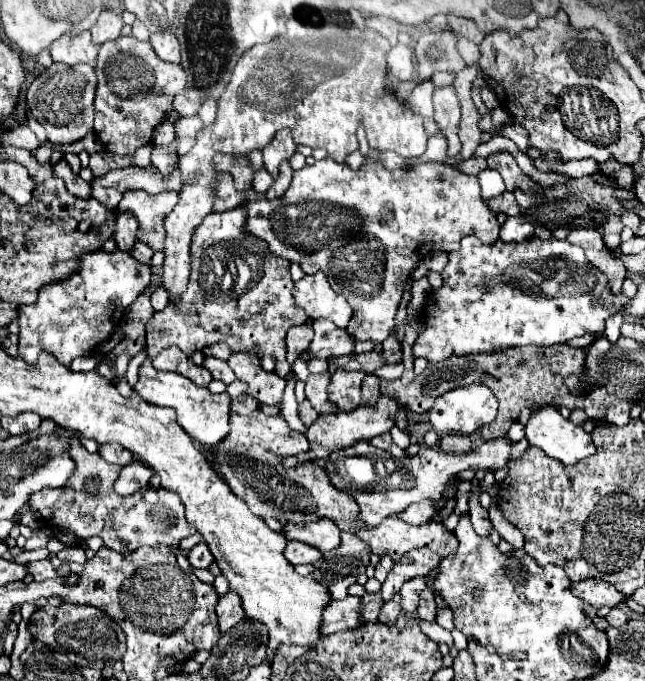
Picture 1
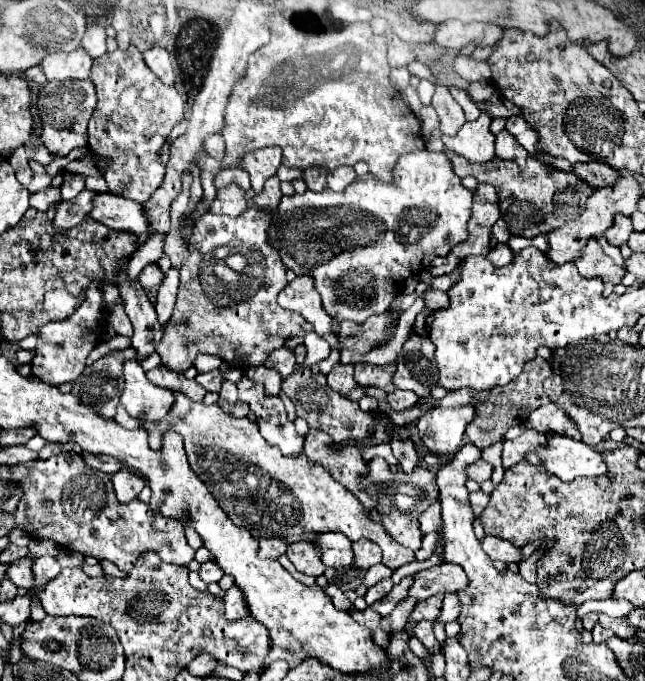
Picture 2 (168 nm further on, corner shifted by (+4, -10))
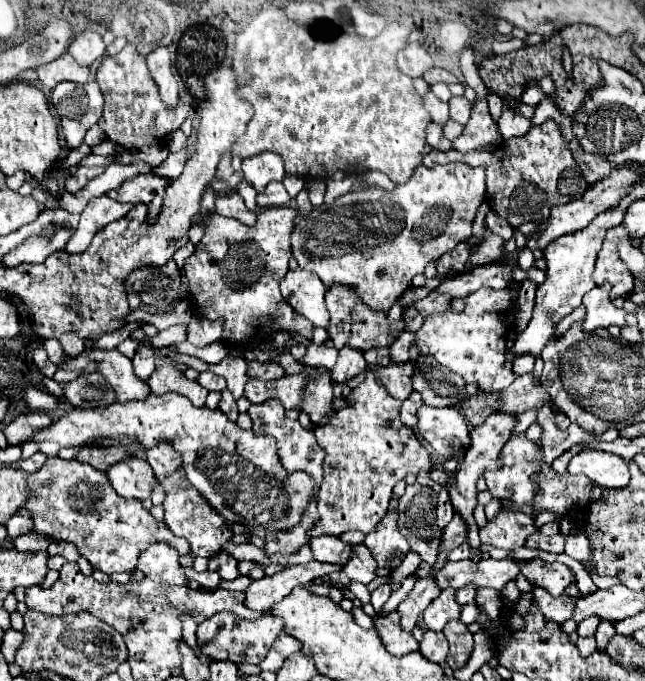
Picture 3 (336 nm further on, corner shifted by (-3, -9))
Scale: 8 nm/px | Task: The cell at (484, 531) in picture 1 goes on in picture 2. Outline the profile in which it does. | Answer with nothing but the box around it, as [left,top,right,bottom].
[481,534,521,562]

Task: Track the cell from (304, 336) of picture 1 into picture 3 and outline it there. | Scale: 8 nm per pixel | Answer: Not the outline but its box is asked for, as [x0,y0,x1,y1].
[246,361,284,381]

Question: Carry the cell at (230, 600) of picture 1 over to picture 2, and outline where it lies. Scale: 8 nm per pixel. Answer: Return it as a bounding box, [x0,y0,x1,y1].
[223,586,247,622]

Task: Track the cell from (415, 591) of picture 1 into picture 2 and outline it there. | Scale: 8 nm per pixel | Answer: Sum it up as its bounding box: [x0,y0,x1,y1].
[411,594,443,622]

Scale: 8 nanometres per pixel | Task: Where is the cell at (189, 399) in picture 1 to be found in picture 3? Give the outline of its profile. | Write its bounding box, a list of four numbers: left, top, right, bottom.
[62,347,150,403]

